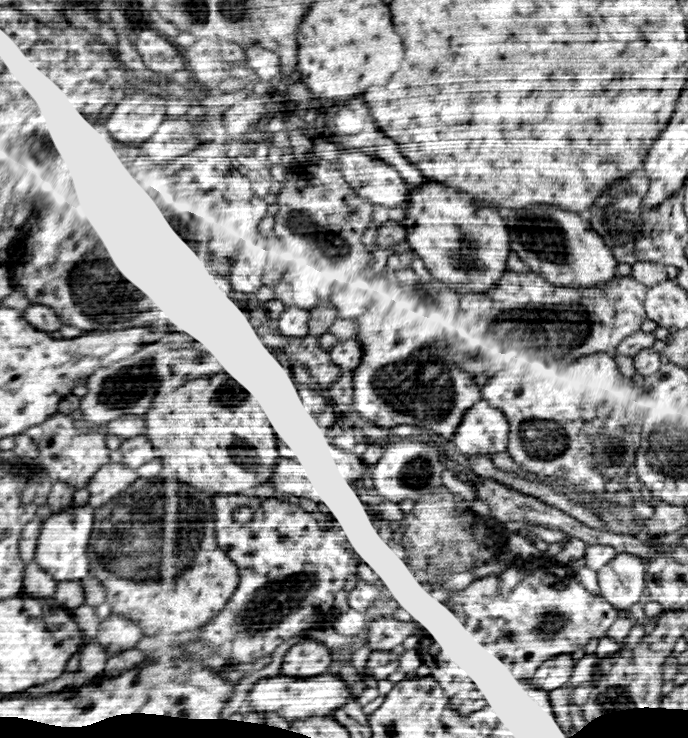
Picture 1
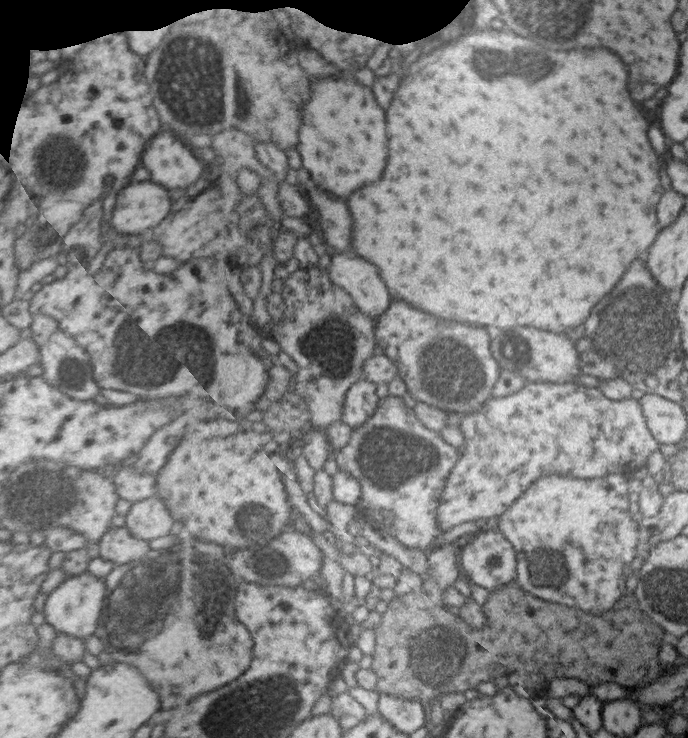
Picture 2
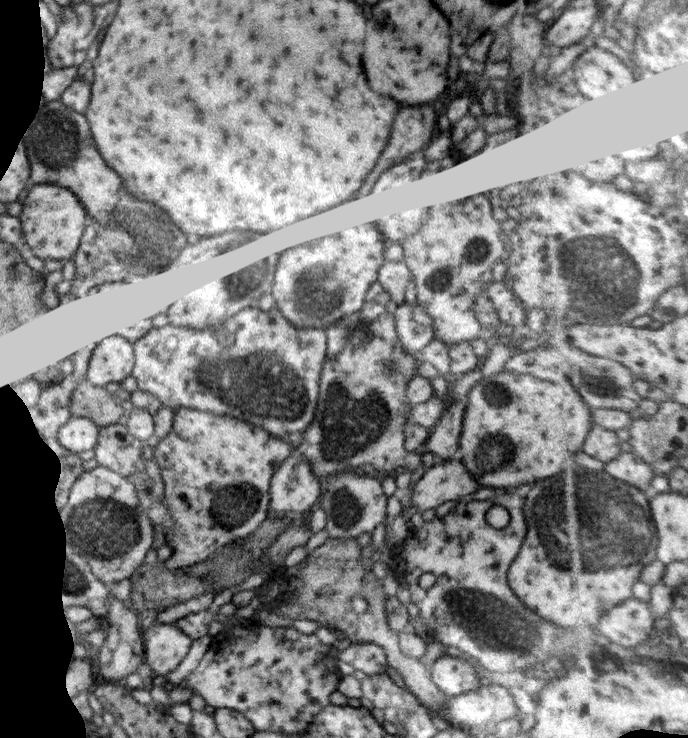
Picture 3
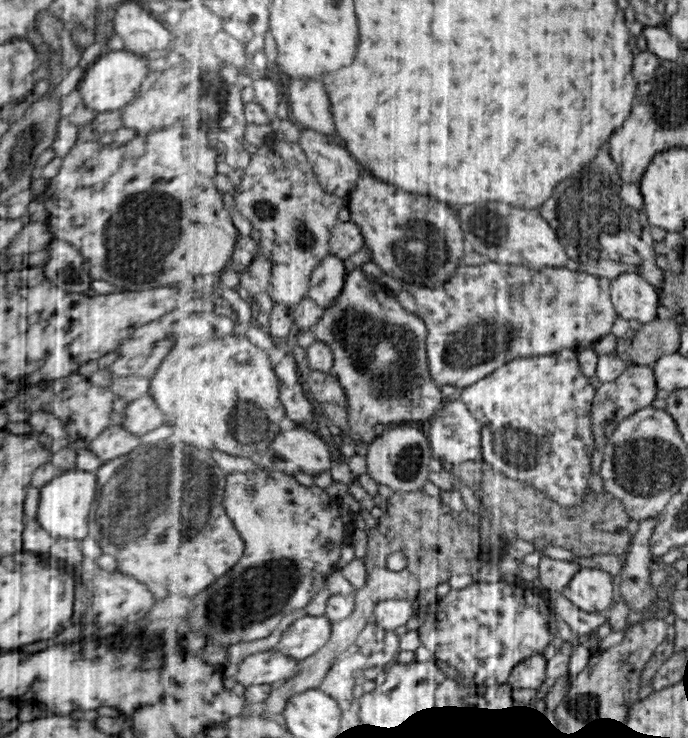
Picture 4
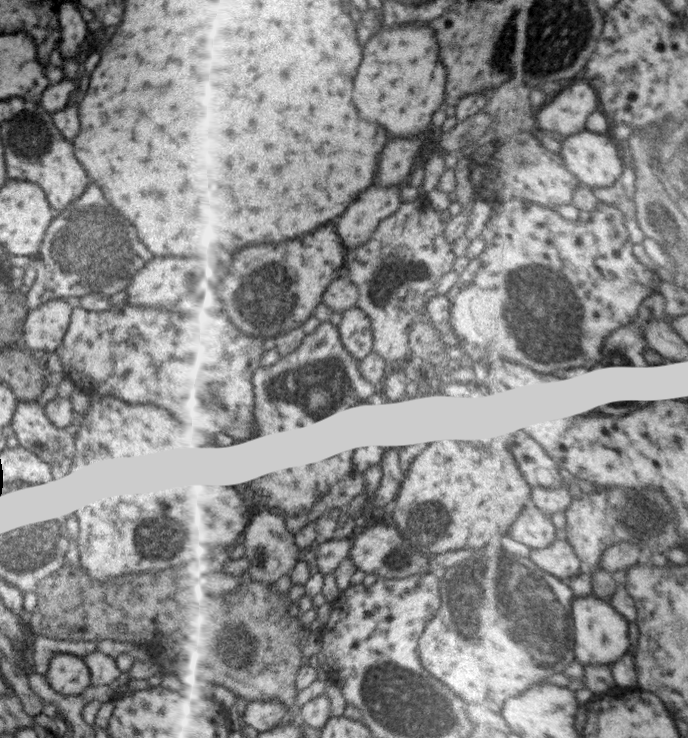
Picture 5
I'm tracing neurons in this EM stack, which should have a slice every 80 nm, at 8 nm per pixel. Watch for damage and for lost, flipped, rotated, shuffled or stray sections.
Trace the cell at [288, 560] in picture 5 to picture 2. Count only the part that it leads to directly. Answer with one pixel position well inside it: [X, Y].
[443, 570]

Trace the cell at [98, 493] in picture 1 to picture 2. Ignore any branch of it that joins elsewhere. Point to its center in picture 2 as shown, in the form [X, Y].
[117, 547]

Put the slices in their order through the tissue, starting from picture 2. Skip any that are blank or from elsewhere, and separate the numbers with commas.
2, 5, 4, 3, 1

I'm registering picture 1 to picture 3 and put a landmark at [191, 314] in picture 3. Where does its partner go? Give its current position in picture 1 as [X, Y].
[586, 265]

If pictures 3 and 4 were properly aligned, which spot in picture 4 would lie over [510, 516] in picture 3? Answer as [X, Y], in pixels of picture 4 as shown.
[236, 490]

